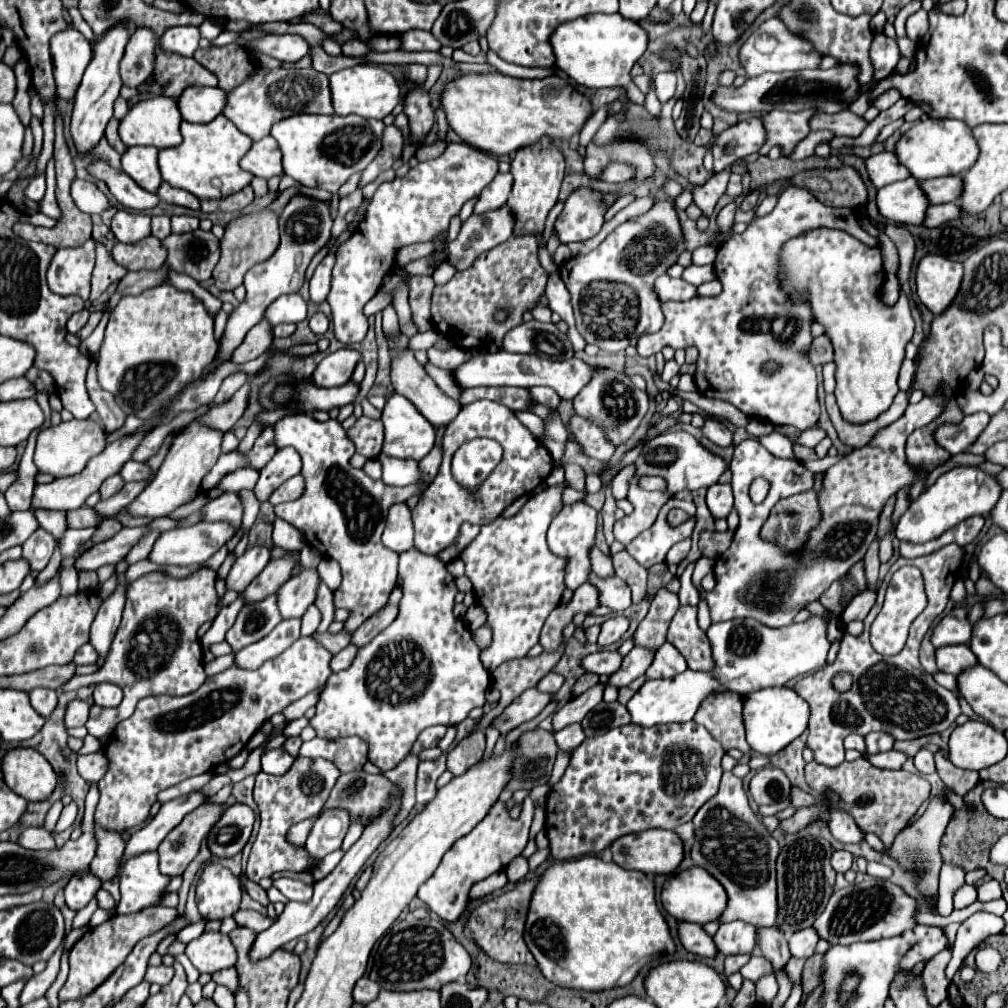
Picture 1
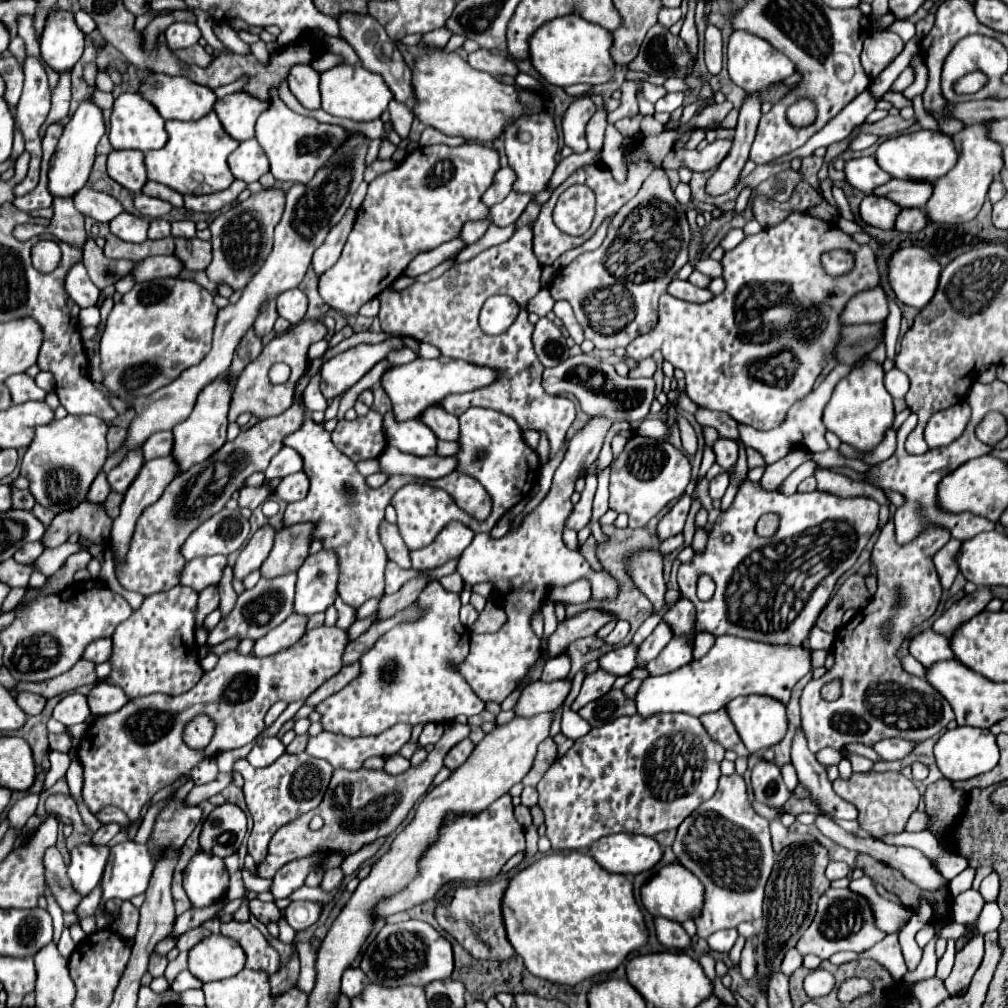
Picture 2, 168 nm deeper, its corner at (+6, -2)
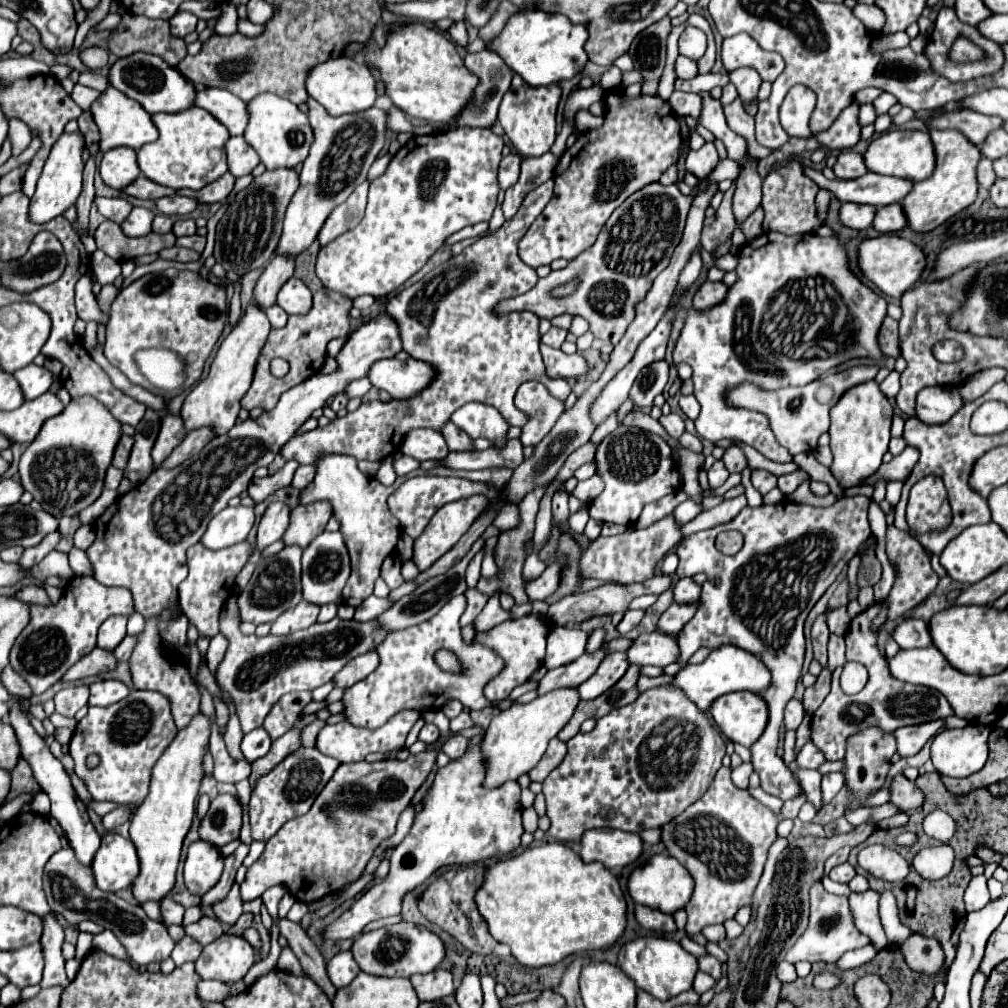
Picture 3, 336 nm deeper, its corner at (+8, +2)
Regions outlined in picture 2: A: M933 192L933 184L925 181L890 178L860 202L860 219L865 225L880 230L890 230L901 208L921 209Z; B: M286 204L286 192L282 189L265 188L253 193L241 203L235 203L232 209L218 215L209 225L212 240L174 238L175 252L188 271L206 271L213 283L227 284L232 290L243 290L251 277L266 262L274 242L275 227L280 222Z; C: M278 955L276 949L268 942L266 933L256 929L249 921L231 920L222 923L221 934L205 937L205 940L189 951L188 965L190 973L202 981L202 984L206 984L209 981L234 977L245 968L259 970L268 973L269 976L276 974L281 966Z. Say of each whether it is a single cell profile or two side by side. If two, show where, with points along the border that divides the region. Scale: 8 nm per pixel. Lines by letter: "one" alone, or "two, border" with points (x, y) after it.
A: two, border (871, 194), (884, 196), (901, 207)
B: two, border (211, 242), (212, 257), (205, 270)
C: two, border (221, 934), (230, 936), (241, 946), (246, 957), (245, 967)

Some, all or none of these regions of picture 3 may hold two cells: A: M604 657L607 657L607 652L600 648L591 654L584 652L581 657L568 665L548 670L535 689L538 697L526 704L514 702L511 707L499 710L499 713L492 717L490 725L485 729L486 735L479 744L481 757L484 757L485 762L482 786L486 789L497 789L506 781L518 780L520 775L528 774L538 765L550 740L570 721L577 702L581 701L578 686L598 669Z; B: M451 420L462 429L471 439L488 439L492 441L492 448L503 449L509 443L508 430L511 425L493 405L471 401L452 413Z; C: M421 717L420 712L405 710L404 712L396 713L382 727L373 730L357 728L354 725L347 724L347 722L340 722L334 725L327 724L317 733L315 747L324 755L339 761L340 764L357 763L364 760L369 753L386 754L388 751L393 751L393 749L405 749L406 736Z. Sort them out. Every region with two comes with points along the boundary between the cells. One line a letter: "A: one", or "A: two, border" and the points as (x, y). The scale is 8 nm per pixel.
A: two, border (576, 689), (563, 687), (539, 696)
B: one
C: one

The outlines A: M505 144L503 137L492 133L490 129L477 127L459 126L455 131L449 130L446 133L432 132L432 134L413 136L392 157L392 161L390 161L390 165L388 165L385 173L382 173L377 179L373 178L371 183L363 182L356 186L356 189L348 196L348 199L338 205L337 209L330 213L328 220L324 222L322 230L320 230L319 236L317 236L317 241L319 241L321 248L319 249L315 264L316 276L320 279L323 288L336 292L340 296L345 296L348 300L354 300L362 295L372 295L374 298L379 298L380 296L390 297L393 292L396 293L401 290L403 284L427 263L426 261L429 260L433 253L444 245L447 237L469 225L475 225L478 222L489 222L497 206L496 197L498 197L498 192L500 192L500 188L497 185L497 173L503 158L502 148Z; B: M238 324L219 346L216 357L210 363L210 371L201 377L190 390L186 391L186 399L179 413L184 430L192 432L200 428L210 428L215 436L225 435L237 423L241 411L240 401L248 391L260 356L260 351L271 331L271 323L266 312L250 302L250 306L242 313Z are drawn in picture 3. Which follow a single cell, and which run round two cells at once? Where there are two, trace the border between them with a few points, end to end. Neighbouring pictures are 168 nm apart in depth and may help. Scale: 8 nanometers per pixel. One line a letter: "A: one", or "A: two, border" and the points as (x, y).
A: two, border (369, 183), (365, 208), (359, 222), (321, 248)
B: one

